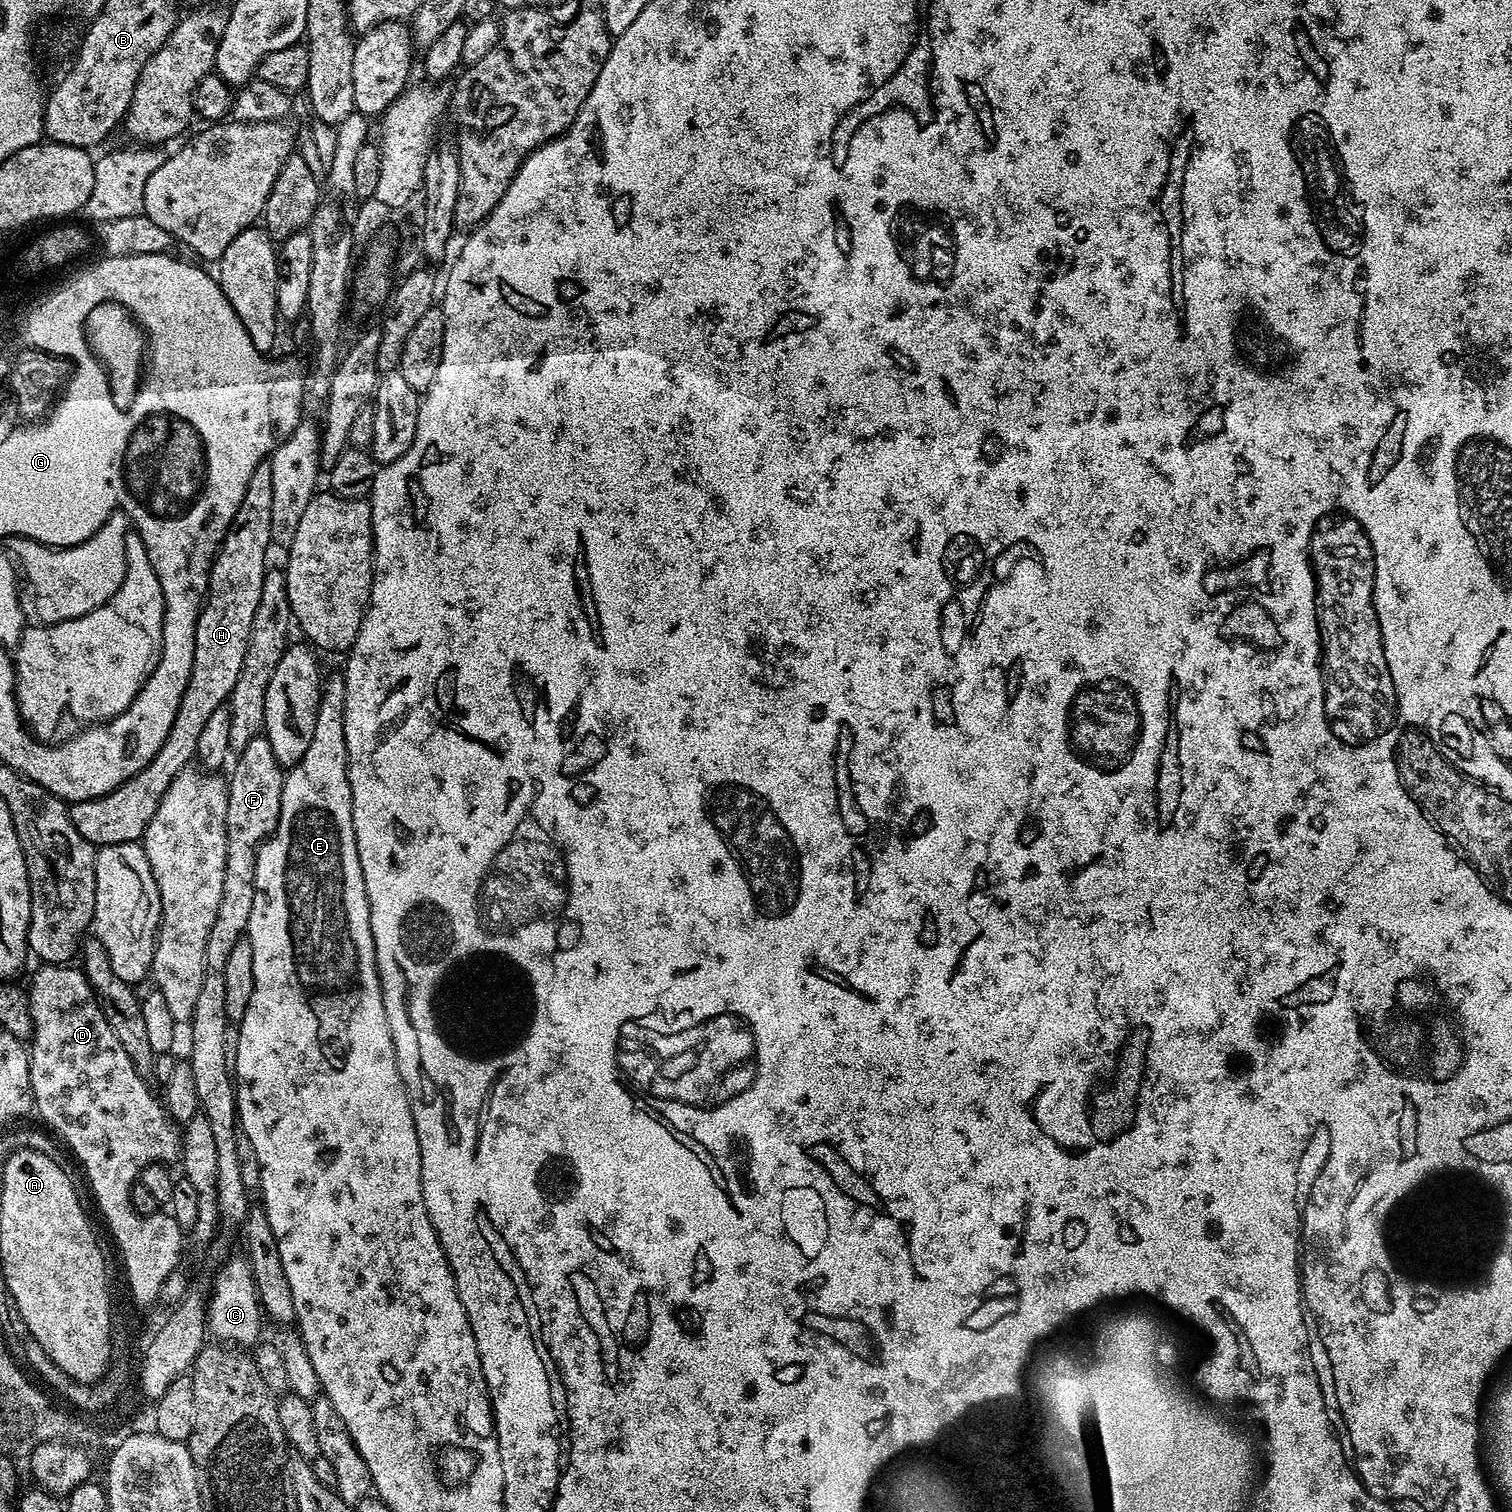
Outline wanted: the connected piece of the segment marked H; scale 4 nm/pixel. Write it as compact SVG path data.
M267 462L260 464L254 470L254 474L250 474L250 482L246 486L246 494L242 494L242 502L238 506L238 510L234 514L232 524L228 527L227 534L224 535L224 541L220 543L220 550L216 554L216 559L212 562L212 572L208 575L208 591L206 599L203 601L200 617L196 623L196 633L194 634L194 662L190 670L190 678L186 682L186 690L182 694L182 702L178 702L178 714L174 718L174 722L170 726L170 734L166 734L166 742L162 742L162 746L158 750L158 754L154 754L154 758L143 768L138 770L138 774L131 776L126 782L122 782L114 790L110 790L105 796L95 796L89 800L77 800L68 804L68 813L70 814L70 822L74 826L74 830L78 830L78 834L82 834L82 838L86 838L86 842L90 842L93 846L103 846L105 844L134 844L143 837L146 826L150 822L150 818L154 818L154 810L158 810L158 802L162 802L162 794L166 794L166 790L170 788L170 782L174 780L181 769L187 767L196 755L196 747L198 746L198 734L202 734L202 730L209 720L210 714L214 714L214 710L227 705L228 696L234 690L234 682L238 682L238 674L242 671L242 658L246 658L246 646L250 638L250 622L254 622L254 610L258 610L258 598L262 594L262 582L266 571L266 563L264 564L264 555L267 554L268 548L272 544L270 538L270 498L272 491L270 490L270 466Z

